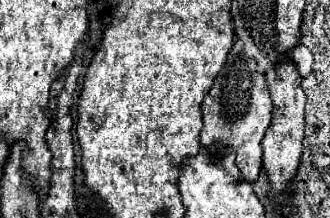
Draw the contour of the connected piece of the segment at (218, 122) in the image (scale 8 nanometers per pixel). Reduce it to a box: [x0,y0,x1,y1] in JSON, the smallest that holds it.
[200,53,272,181]

